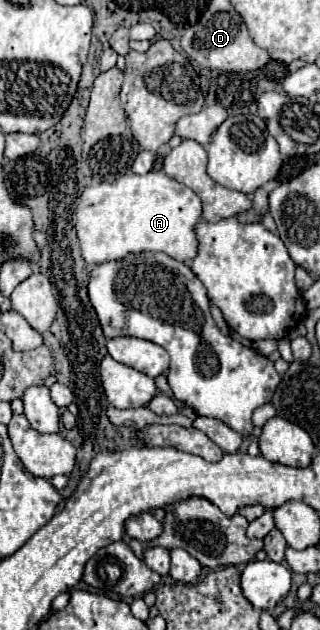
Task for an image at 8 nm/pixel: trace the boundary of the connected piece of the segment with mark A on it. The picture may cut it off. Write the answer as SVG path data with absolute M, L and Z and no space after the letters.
M150 171L146 175L126 173L120 179L97 182L82 191L76 207L76 231L84 261L92 265L122 259L128 253L142 253L142 251L162 251L172 259L192 261L198 249L194 227L200 221L200 215L202 215L202 201L198 199L198 195L184 183L168 177L164 171Z

